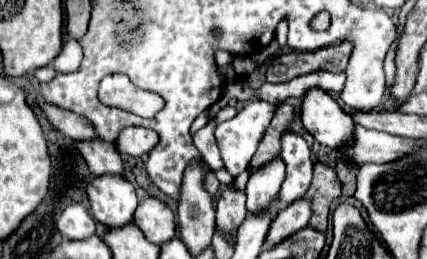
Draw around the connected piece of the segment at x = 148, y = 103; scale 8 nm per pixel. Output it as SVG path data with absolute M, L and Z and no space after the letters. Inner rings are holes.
M121 73L107 75L101 81L99 99L103 105L127 109L139 117L153 117L163 107L163 99L157 93L133 87L131 79Z

